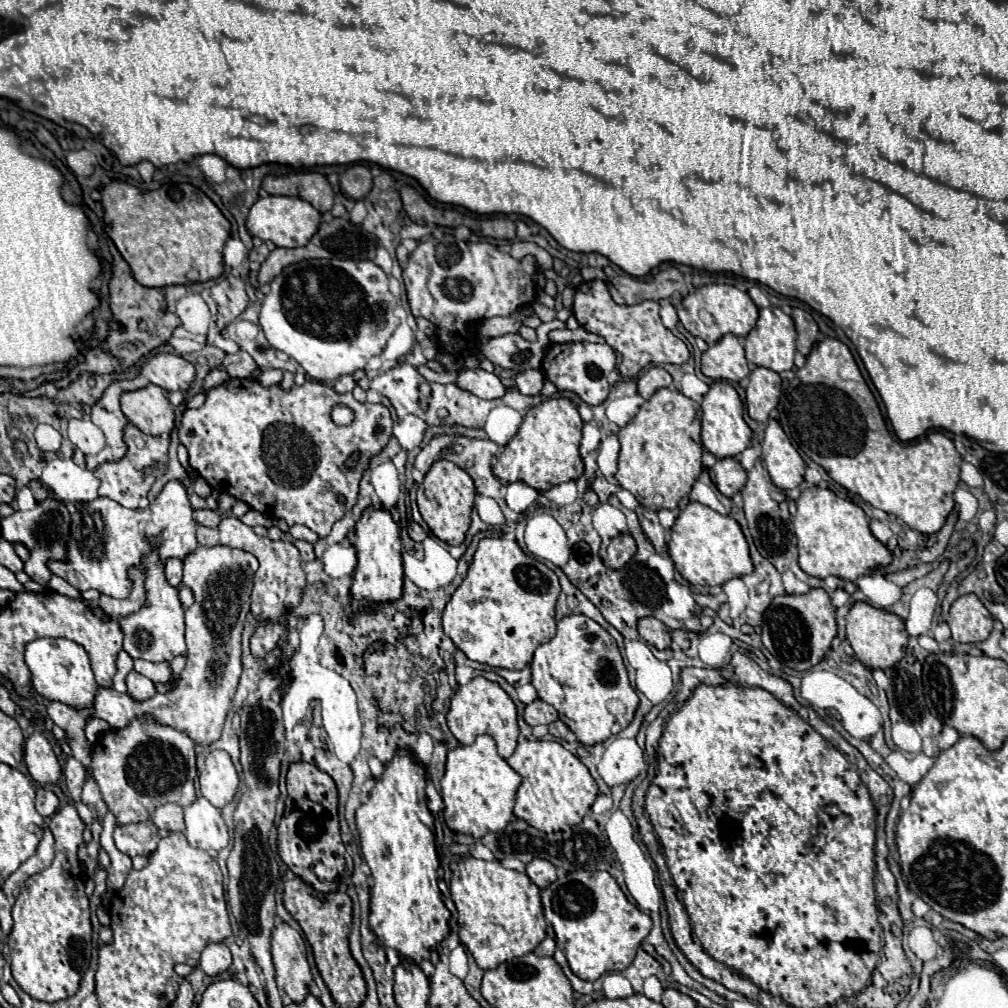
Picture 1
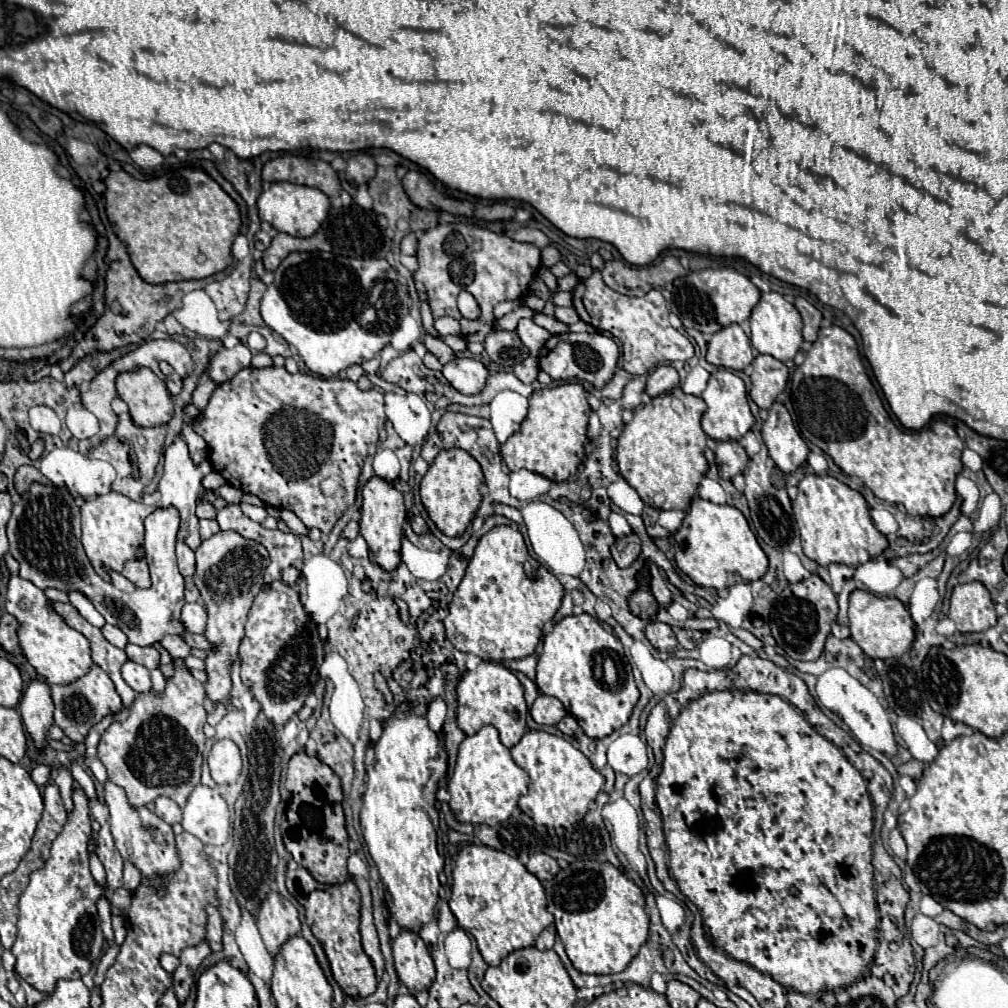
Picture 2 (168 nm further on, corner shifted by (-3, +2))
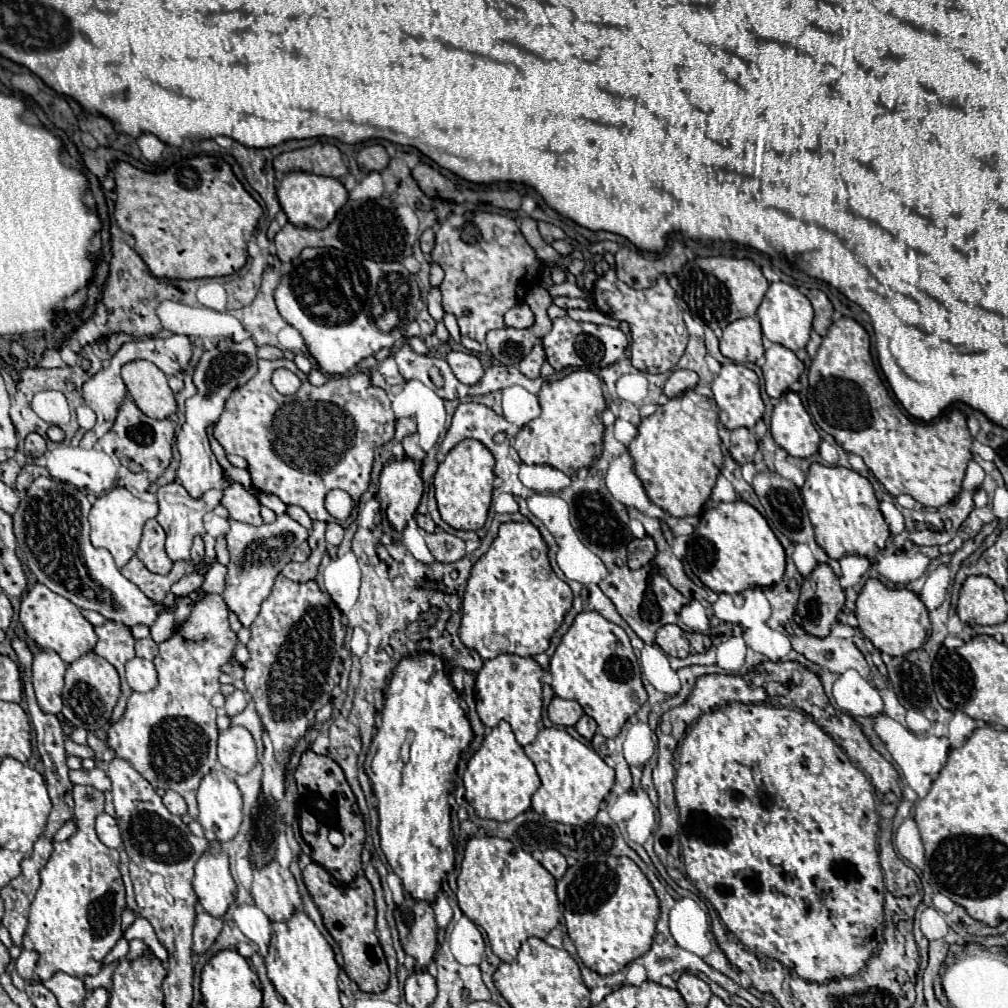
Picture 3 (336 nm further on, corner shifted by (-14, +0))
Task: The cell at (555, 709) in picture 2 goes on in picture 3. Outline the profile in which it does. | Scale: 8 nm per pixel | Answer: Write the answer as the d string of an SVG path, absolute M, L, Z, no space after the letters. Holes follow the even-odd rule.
M554 697L552 703L548 705L550 721L556 725L562 725L562 727L576 725L578 719L582 717L582 713L584 711L576 701L568 701L568 699L560 699L560 697Z

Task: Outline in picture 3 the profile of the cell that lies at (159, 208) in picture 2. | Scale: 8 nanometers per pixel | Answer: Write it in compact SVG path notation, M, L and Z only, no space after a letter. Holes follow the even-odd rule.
M214 155L192 157L180 165L170 165L162 173L148 173L126 161L116 163L116 209L114 217L124 233L134 235L136 253L148 265L152 277L164 279L200 279L224 277L244 267L248 259L246 245L252 239L262 215L260 203L244 189L232 167Z

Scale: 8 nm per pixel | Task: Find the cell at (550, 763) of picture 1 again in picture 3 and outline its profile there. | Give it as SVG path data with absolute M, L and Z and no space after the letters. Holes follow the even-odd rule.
M542 729L534 743L524 747L528 759L538 769L542 779L540 789L532 795L532 809L562 825L582 825L596 817L604 795L614 785L614 771L598 757L596 751L574 739L564 729Z

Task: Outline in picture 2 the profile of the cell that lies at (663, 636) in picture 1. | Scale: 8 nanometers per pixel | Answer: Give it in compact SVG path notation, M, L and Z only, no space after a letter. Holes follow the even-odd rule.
M651 621L645 627L645 637L655 649L665 651L665 653L675 651L675 647L677 647L677 639L675 639L673 629L667 623L661 623L661 621Z

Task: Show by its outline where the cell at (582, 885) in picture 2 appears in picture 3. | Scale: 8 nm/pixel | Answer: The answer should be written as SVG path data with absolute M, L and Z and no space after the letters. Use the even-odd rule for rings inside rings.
M598 857L594 863L568 867L558 881L558 899L562 899L568 936L588 969L612 975L650 949L660 903L650 881L632 859Z

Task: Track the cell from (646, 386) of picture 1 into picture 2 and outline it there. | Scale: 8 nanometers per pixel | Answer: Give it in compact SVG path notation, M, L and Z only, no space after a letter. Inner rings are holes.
M659 365L647 377L647 395L657 397L661 393L669 393L679 385L679 375L671 365Z

